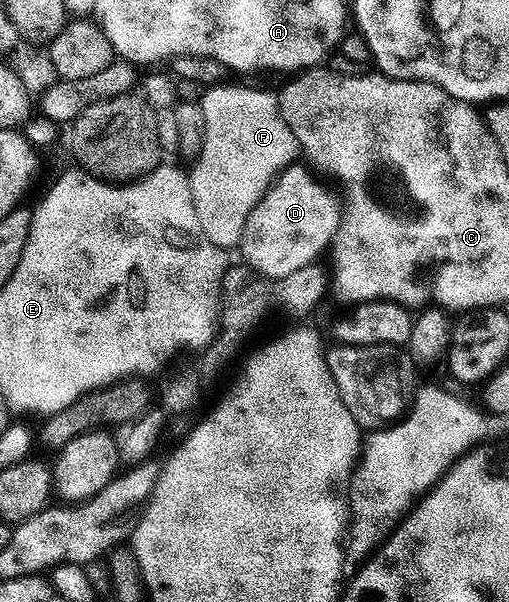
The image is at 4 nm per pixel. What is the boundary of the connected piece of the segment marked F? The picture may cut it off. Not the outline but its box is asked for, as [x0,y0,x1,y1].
[188,84,300,251]

